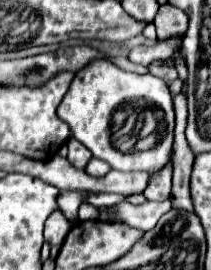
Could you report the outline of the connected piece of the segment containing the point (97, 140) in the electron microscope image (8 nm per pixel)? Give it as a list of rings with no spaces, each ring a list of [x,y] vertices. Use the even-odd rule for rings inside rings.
[[[105,58],[89,62],[83,70],[79,70],[75,74],[63,102],[57,108],[57,116],[69,124],[73,138],[77,138],[81,144],[85,144],[93,152],[95,158],[109,162],[109,166],[113,170],[153,172],[167,162],[169,150],[174,141],[175,114],[173,114],[173,100],[169,94],[169,86],[161,78],[151,76],[151,74],[125,72],[125,70],[117,68],[115,64],[111,64],[111,60],[105,60]],[[139,98],[153,102],[155,106],[159,106],[165,112],[165,130],[163,130],[163,134],[157,134],[157,140],[151,150],[125,154],[125,152],[119,152],[111,144],[111,116],[121,102],[139,100]]]

